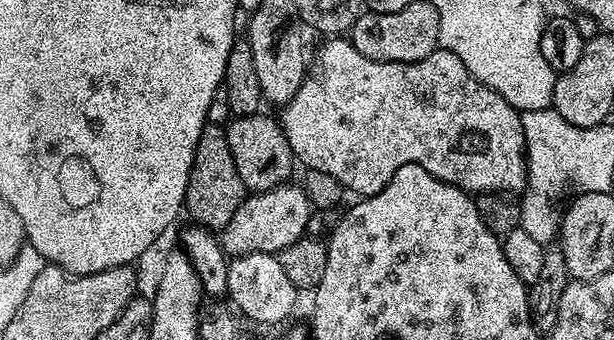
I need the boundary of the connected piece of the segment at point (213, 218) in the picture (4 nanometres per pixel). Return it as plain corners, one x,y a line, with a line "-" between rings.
207,125
198,136
198,144
194,152
194,164
190,168
190,176
186,184
184,204
195,225
203,226
211,232
219,232
226,224
230,224
230,216
238,212
244,202
246,191
242,176
238,176
238,168
234,164
234,152
230,152
228,136
223,125

